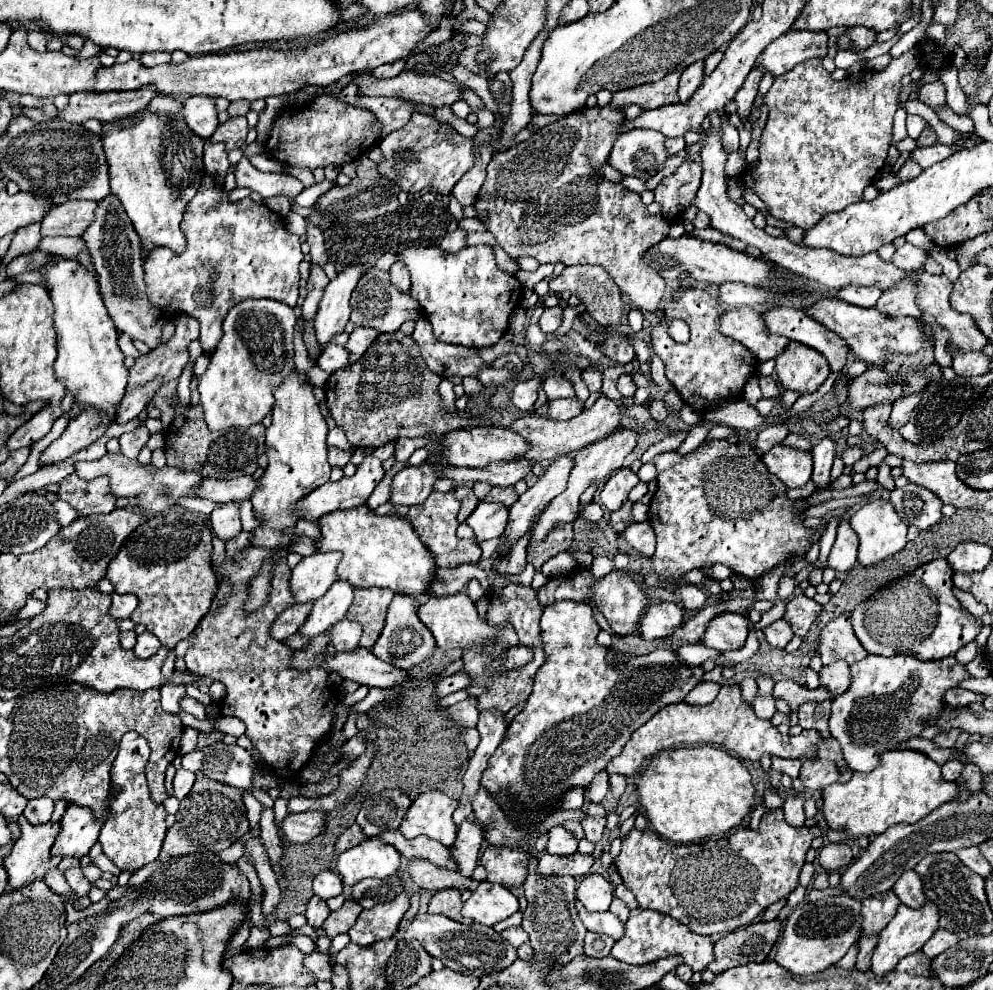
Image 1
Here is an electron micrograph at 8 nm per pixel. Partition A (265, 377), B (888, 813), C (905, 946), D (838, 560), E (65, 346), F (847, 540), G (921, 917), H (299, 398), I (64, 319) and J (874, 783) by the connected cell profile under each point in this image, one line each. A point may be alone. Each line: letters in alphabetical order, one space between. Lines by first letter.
A
B J
C G
D F
E I
H

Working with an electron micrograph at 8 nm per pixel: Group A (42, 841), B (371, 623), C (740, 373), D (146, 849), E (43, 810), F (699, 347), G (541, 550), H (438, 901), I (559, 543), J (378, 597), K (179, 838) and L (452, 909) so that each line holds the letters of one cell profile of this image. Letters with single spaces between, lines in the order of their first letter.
A
B J
C F
D
E
G I
H L
K

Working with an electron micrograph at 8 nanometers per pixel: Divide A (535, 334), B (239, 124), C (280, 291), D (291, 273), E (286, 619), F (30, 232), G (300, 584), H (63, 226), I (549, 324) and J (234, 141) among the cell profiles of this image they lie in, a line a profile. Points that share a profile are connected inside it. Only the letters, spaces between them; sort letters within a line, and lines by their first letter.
A
B J
C D
E
F
G
H
I

